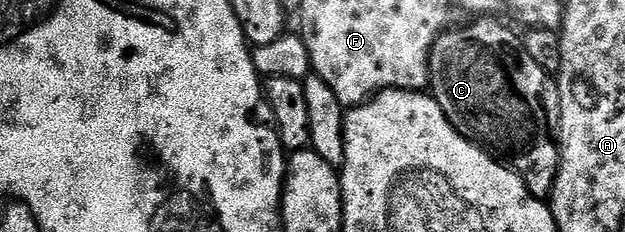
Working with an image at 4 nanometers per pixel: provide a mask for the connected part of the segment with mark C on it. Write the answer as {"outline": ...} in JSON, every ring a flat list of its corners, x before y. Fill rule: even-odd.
{"outline":[[491,16,486,17,477,17,455,29,449,29,447,33,441,35,440,38,432,45,432,50,430,51,430,55,428,56,428,84,430,86,430,95,435,99,438,103,438,107,442,107,442,111,446,115,446,119,450,119,450,123,454,128,458,130,459,133,464,136,468,141,474,142,479,149,484,149,488,154,492,157,495,157,497,161,500,161,503,165,508,166,508,168,513,169,517,175,524,180,526,183,526,187,534,196,538,198,539,201,547,202,549,198,552,196,552,188,554,187,554,183,556,182,556,172,560,169,560,146,558,144,558,130,560,128,560,92,558,91,558,87,556,86,556,82,554,80,553,74,547,73,546,71,542,71,542,67,538,67,538,63,534,63,534,59,530,59,530,55,526,55,526,51,524,50,524,42,518,36,516,37,516,33,512,29,507,29,506,26,503,25,502,22,496,21,500,19,493,19]]}

